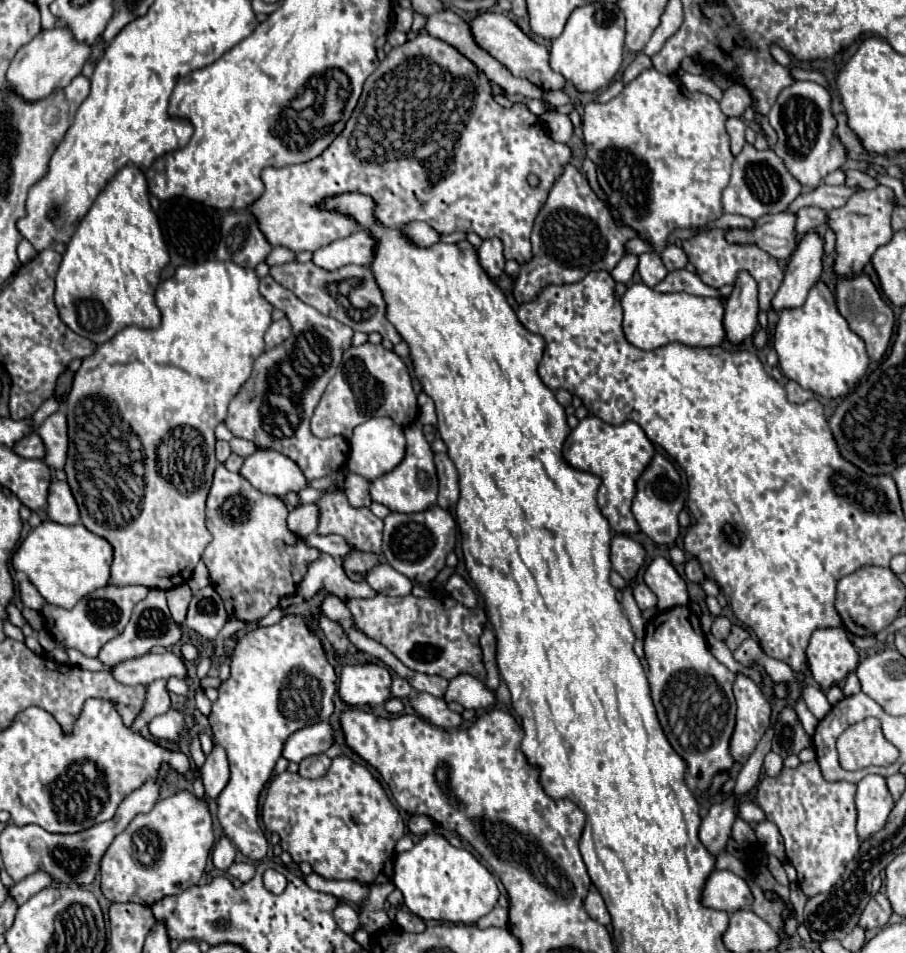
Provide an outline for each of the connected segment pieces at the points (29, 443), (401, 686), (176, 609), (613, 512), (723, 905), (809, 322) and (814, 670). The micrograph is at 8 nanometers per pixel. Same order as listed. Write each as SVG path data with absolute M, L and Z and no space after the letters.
M31 434L31 436L27 436L25 440L17 442L17 444L13 446L13 450L15 450L19 456L23 456L23 458L39 458L39 460L45 458L45 444L43 444L43 440L41 440L37 434Z
M395 678L395 680L393 680L391 694L393 694L395 698L407 698L411 692L413 692L413 688L409 686L407 680L403 680L403 678Z
M183 584L183 586L167 590L165 594L167 594L167 604L169 604L169 610L171 610L171 618L177 624L181 624L185 620L185 614L187 614L189 602L191 602L191 588L187 584Z
M597 416L583 418L563 444L563 460L569 466L583 472L591 472L601 478L601 488L597 494L601 514L607 518L615 534L627 534L627 536L639 532L639 524L631 512L631 500L635 496L635 480L651 462L653 454L655 448L639 424L629 420L619 426L613 426L605 424Z
M715 870L705 884L703 904L715 910L733 914L741 908L751 906L753 894L751 894L749 884L741 876L729 870Z
M817 282L811 288L801 308L783 310L779 314L779 322L775 326L775 350L779 354L779 368L787 378L823 398L847 396L869 368L869 356L863 340L851 332L847 320L835 306L833 292L823 282Z
M827 628L813 632L807 646L807 662L811 676L827 690L839 684L853 672L859 664L859 654L855 646L847 640L843 628Z

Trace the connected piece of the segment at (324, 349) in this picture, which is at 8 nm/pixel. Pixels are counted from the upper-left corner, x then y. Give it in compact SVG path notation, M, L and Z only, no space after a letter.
M269 274L261 278L259 290L267 302L279 310L285 310L293 332L283 344L263 352L255 360L249 380L229 402L229 416L225 418L225 426L233 436L253 442L259 450L277 450L289 456L301 468L307 480L337 472L347 462L347 440L343 436L319 440L311 434L309 420L329 380L335 376L343 352L351 348L353 330L347 324L325 316L313 306L301 302L293 292L283 288Z

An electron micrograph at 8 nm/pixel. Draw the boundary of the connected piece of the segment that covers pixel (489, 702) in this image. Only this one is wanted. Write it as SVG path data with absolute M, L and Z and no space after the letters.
M461 674L449 682L445 702L459 702L463 708L479 710L493 706L497 698L495 692L485 686L485 682L481 682L471 674Z

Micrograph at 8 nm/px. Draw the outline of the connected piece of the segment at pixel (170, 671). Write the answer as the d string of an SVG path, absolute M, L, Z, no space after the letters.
M173 652L163 654L145 654L139 658L131 658L127 662L121 662L119 666L111 668L111 674L115 680L123 684L151 684L159 678L171 678L177 676L181 680L187 678L187 666L185 660Z

